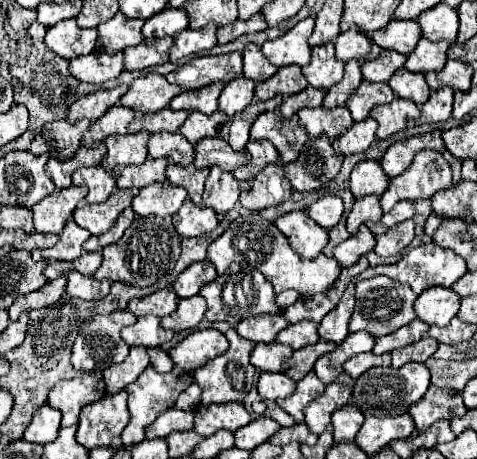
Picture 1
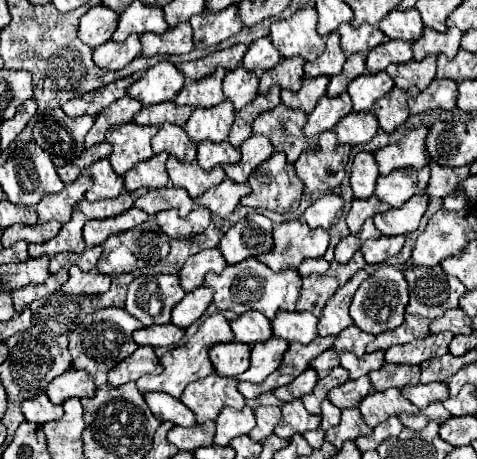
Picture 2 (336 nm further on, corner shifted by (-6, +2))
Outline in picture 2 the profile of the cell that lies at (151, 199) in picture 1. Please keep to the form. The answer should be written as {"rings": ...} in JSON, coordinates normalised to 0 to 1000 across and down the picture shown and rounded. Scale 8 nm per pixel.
{"rings":[[[352,405],[352,410],[331,410],[331,414],[314,414],[306,427],[289,431],[285,453],[302,458],[314,471],[327,471],[340,458],[373,458],[377,471],[390,471],[403,453],[407,440],[394,427],[394,418],[386,410],[369,410],[369,405]]]}

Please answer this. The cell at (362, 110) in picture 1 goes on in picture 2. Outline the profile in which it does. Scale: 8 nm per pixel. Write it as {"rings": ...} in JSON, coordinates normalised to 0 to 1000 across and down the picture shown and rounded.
{"rings":[[[809,157],[759,161],[755,170],[738,174],[730,183],[730,205],[742,222],[742,244],[780,240],[788,218],[809,209],[813,196],[822,196],[822,187],[826,187],[826,179],[818,174],[818,166]]]}

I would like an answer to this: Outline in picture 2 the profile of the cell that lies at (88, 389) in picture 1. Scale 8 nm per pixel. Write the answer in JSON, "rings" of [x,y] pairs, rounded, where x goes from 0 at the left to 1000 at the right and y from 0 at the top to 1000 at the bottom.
{"rings":[[[143,806],[130,819],[113,824],[96,845],[109,880],[134,880],[143,867],[189,867],[197,854],[197,828],[176,806]]]}

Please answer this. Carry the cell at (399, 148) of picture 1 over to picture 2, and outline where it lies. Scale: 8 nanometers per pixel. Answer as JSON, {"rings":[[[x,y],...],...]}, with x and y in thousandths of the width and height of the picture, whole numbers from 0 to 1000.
{"rings":[[[881,275],[860,283],[847,305],[797,322],[784,340],[797,379],[813,379],[834,366],[885,366],[897,357],[897,327],[889,322],[897,279]]]}

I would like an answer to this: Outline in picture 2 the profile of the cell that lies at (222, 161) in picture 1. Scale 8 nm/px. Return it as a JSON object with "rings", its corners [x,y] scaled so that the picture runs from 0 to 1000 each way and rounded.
{"rings":[[[419,309],[415,314],[415,362],[428,370],[444,370],[457,357],[482,357],[503,349],[503,327],[482,309]]]}

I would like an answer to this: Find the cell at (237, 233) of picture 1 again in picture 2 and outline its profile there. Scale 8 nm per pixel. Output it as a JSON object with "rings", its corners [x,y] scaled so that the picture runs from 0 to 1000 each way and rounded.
{"rings":[[[528,462],[499,479],[461,523],[461,549],[478,575],[499,575],[512,562],[545,558],[570,545],[570,479]]]}

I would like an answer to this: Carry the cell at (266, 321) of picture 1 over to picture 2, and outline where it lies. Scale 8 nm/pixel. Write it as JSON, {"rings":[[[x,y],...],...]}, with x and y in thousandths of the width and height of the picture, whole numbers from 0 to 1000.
{"rings":[[[516,680],[499,688],[491,702],[482,702],[491,741],[512,749],[537,749],[553,745],[570,732],[570,710],[558,688],[545,688],[545,680]]]}

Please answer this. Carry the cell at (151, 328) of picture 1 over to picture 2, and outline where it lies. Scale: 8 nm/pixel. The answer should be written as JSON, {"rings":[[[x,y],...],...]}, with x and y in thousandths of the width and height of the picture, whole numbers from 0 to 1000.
{"rings":[[[348,706],[348,710],[314,710],[314,715],[298,715],[298,719],[285,719],[277,728],[281,745],[289,754],[365,754],[382,741],[386,732],[386,719],[369,715],[365,706]]]}

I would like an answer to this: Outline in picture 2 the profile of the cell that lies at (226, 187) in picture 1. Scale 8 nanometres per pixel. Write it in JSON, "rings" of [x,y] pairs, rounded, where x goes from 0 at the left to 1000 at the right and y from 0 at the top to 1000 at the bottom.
{"rings":[[[474,388],[457,405],[440,410],[423,427],[415,427],[411,440],[419,449],[436,453],[440,462],[457,466],[461,475],[478,475],[491,462],[491,453],[503,444],[503,431],[524,423],[526,416],[520,397],[499,399]]]}

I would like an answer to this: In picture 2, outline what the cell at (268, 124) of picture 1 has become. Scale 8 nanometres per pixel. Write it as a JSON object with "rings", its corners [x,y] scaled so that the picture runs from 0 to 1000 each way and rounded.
{"rings":[[[583,227],[579,235],[549,244],[528,266],[528,283],[532,292],[558,296],[574,327],[595,331],[608,353],[621,353],[633,331],[662,322],[662,301],[642,301],[633,288],[642,257],[646,253],[633,240]]]}

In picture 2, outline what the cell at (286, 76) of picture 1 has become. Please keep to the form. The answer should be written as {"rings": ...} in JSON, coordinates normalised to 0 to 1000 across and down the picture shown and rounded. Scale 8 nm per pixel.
{"rings":[[[616,122],[616,126],[591,126],[579,148],[558,153],[545,170],[545,200],[562,200],[570,187],[604,192],[604,196],[629,196],[633,192],[633,144],[637,126]]]}

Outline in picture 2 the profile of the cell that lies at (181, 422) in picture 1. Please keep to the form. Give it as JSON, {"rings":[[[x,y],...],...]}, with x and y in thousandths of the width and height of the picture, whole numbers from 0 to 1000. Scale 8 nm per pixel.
{"rings":[[[310,854],[310,858],[302,858],[302,871],[335,919],[356,915],[369,928],[407,928],[411,924],[403,893],[390,889],[377,871],[352,863],[344,854]]]}

